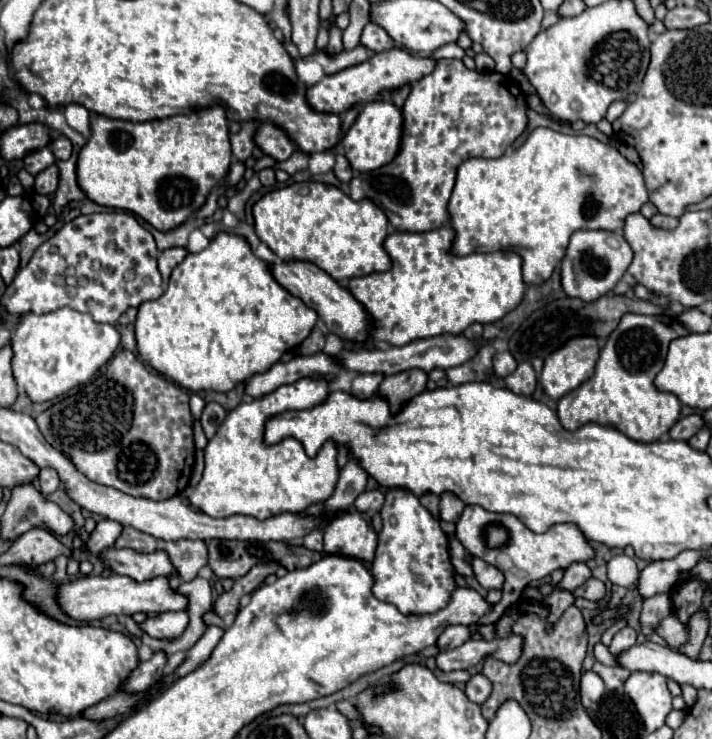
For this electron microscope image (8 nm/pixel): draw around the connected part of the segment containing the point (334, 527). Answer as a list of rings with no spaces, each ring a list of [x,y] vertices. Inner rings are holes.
[[[358,511],[338,515],[324,529],[324,553],[328,555],[344,555],[370,563],[376,543],[378,537],[370,521]]]

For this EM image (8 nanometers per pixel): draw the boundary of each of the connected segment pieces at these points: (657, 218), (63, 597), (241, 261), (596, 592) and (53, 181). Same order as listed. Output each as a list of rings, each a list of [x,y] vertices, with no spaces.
[[[654,215],[650,219],[650,223],[654,227],[662,227],[662,229],[674,229],[678,225],[678,219],[676,217],[666,217],[666,215]]]
[[[112,573],[110,577],[80,577],[68,583],[60,583],[56,587],[56,601],[68,617],[76,621],[94,621],[104,619],[106,615],[134,615],[138,611],[142,613],[164,613],[164,611],[184,611],[186,609],[186,597],[174,593],[168,587],[168,579],[156,577],[146,583],[132,581],[130,577]]]
[[[218,233],[200,253],[188,257],[174,267],[164,295],[138,307],[136,349],[140,357],[188,391],[230,391],[252,375],[268,371],[288,349],[296,349],[314,329],[318,313],[292,297],[272,277],[268,265],[254,257],[250,245],[230,233]]]
[[[590,577],[584,585],[580,585],[576,591],[572,591],[574,597],[584,597],[584,599],[590,599],[590,601],[600,601],[604,595],[606,595],[606,589],[604,589],[604,583]]]
[[[50,165],[48,169],[44,169],[44,173],[36,175],[36,185],[34,191],[40,195],[50,195],[58,189],[58,181],[60,181],[60,173],[56,165]]]

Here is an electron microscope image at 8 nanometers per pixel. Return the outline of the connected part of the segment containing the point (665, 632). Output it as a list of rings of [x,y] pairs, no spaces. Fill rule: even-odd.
[[[670,615],[666,619],[662,619],[660,627],[658,627],[658,633],[666,639],[666,643],[674,649],[678,649],[680,645],[686,645],[688,643],[688,627],[686,623],[682,623],[678,617]]]

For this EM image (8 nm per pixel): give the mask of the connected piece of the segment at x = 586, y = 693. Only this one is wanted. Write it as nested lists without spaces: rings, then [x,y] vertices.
[[[584,671],[580,681],[580,697],[582,705],[588,709],[592,703],[596,703],[604,695],[604,681],[594,671]]]

